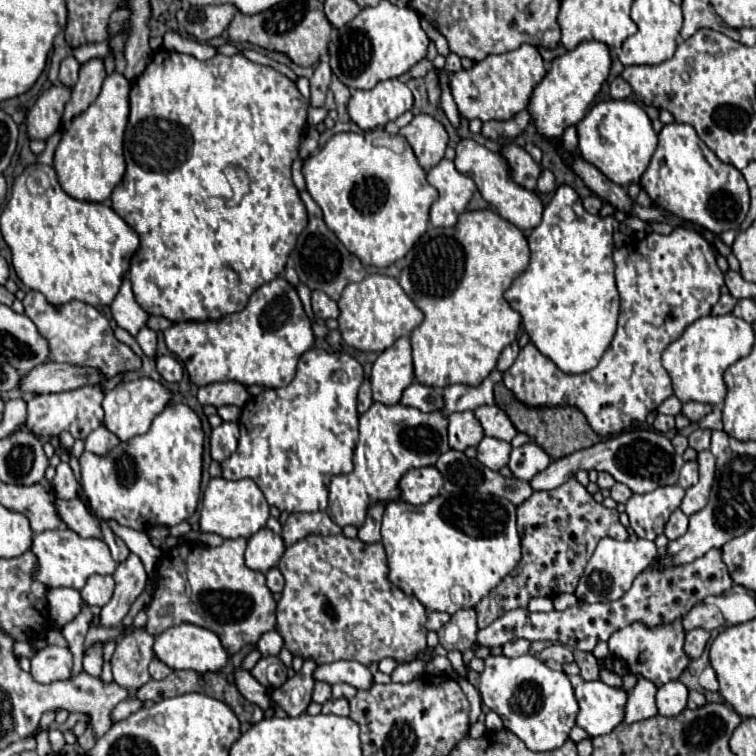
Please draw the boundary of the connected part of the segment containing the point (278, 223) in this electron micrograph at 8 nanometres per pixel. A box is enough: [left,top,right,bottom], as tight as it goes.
[112,50,308,322]

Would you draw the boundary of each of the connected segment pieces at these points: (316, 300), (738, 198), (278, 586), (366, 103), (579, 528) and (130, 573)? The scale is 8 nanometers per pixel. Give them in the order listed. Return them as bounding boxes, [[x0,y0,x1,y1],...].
[[312,290,340,320],[640,124,748,234],[266,568,284,592],[348,78,414,130],[476,478,628,628],[98,554,146,628]]

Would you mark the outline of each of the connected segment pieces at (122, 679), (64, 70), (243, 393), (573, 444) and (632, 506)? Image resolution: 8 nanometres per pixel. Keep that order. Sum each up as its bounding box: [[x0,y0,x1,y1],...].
[[112,628,154,690],[60,56,80,88],[198,382,250,408],[494,382,600,460],[626,486,682,540]]

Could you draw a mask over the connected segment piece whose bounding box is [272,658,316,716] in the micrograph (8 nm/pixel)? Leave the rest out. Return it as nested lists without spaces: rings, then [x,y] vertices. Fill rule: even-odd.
[[[306,658],[304,666],[296,672],[294,678],[286,680],[280,688],[272,690],[272,700],[278,702],[278,706],[288,716],[304,714],[308,704],[312,702],[312,688],[314,688],[312,672],[314,672],[314,668],[316,668],[316,662]]]

